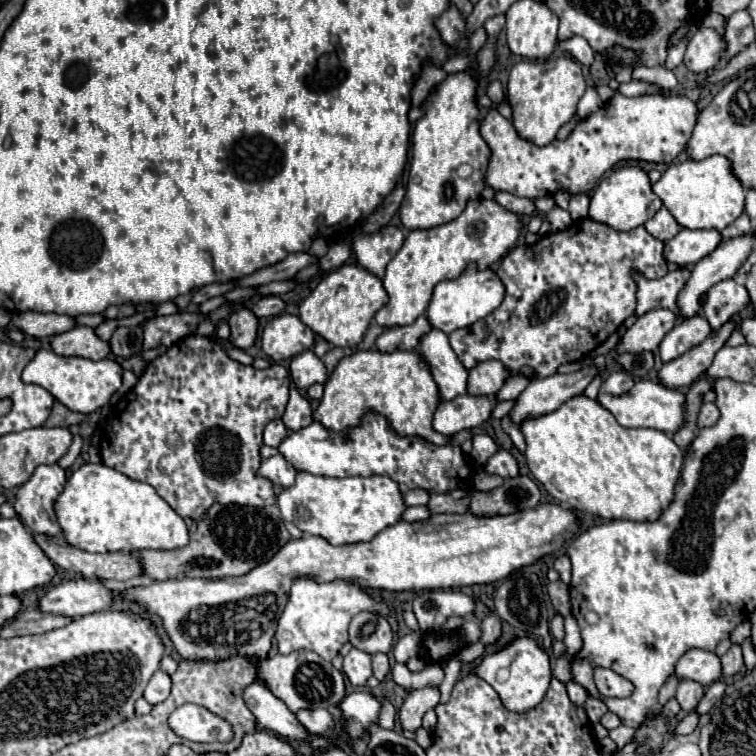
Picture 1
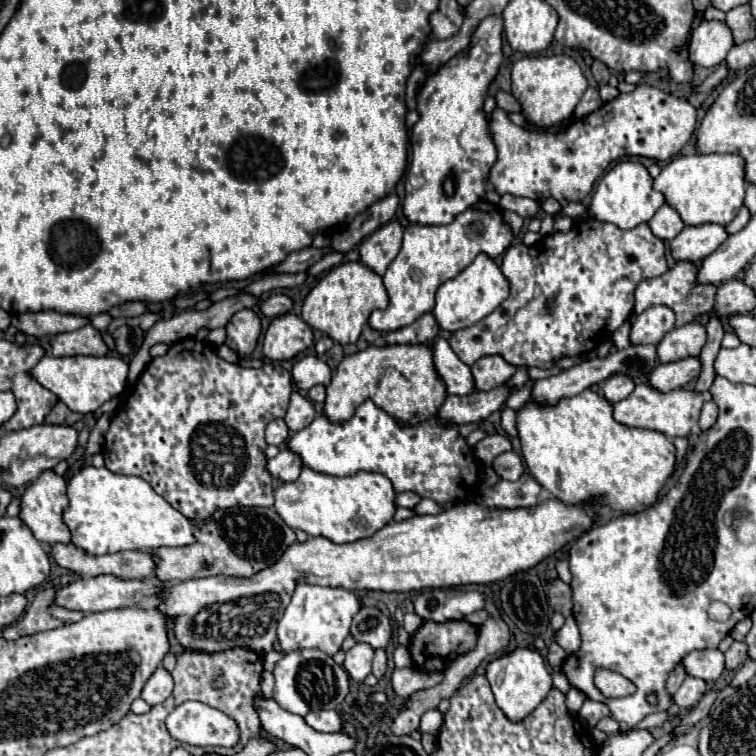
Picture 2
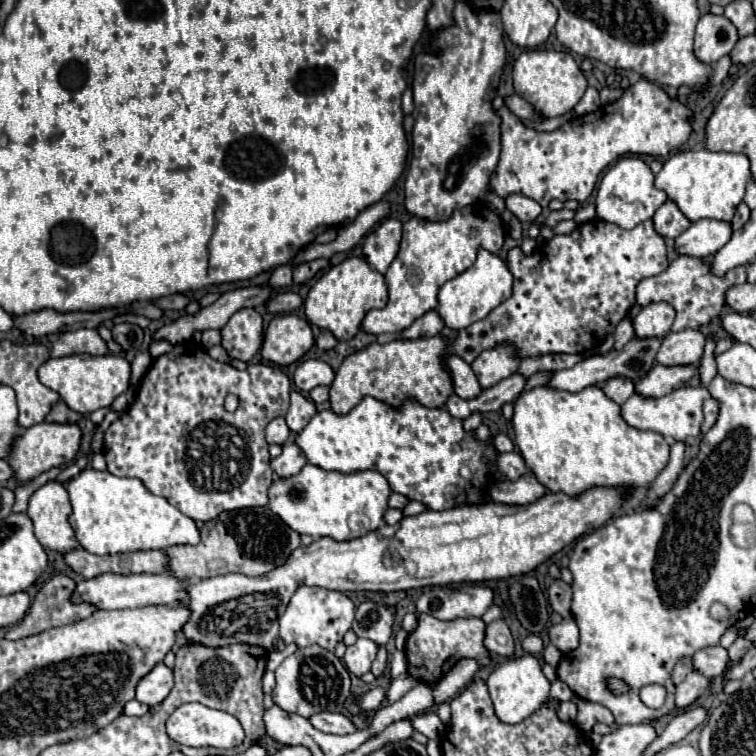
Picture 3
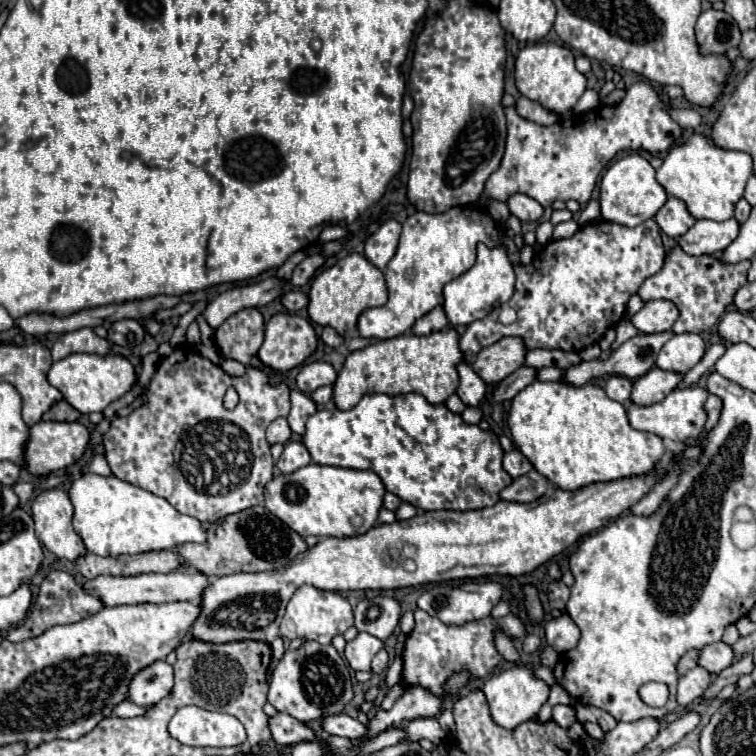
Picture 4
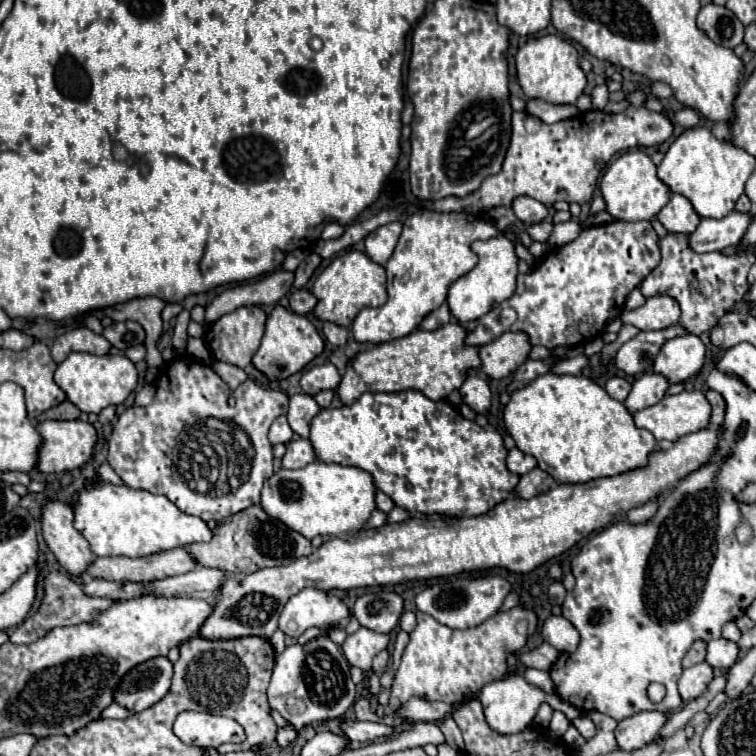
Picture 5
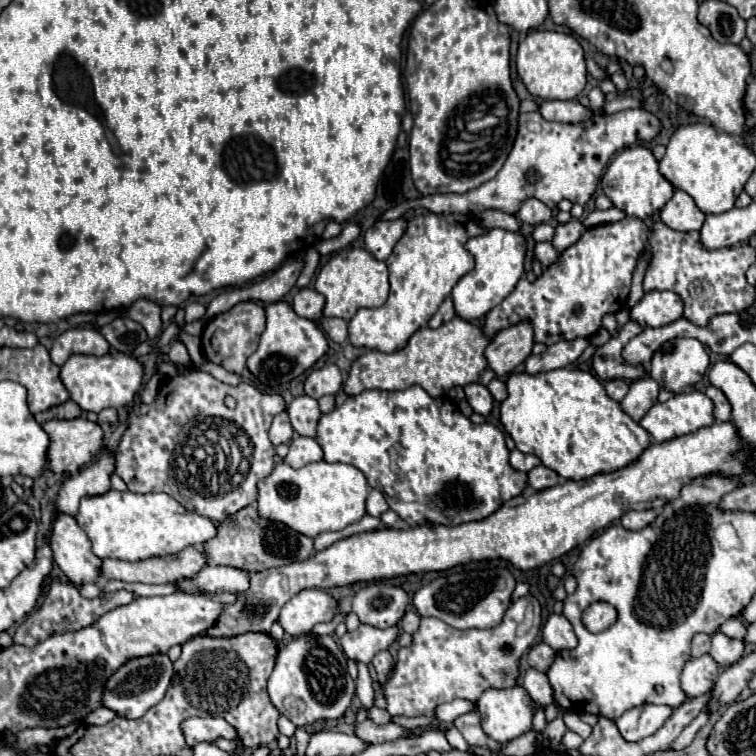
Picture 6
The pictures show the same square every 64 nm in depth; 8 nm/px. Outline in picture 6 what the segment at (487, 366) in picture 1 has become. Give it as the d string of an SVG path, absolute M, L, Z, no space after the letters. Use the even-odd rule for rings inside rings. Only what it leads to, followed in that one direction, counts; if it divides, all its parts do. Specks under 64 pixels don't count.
M518 322L500 330L492 344L486 348L488 366L496 372L496 376L504 378L512 370L516 370L532 352L534 330L530 322Z

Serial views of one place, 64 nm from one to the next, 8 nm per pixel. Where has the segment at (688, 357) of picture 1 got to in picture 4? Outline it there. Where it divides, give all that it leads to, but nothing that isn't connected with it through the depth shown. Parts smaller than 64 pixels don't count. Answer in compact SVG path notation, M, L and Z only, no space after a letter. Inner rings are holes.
M652 368L648 374L634 380L630 402L638 406L650 406L650 404L662 402L662 398L666 398L666 394L670 394L680 380L682 380L682 374Z

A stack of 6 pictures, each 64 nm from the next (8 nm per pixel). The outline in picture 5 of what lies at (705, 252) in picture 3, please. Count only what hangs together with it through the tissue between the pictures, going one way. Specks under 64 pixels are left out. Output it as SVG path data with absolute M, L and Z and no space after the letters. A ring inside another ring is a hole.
M732 210L726 218L702 218L700 226L690 234L690 246L696 252L714 252L726 250L740 244L750 222L754 220L754 212L738 212Z

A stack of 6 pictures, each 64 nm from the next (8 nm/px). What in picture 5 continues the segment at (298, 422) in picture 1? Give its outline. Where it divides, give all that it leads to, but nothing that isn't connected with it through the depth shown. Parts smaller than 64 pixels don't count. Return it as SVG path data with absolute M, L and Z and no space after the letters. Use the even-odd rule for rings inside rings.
M294 394L290 398L290 408L288 408L288 424L290 428L300 434L302 438L310 436L310 422L312 418L320 412L320 406L316 400L308 394Z

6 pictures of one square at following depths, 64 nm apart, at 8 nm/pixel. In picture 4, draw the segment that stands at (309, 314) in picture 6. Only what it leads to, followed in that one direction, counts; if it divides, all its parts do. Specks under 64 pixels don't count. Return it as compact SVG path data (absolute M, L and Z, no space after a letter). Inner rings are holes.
M286 292L284 296L282 296L282 304L290 310L290 312L300 312L302 308L306 308L308 306L308 294L304 294L304 292Z

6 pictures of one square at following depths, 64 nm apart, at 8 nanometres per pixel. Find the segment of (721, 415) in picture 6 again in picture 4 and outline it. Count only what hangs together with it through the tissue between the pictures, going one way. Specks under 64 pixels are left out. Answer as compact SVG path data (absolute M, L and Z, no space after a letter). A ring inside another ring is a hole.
M714 394L708 396L706 400L706 412L708 412L708 422L706 422L706 430L710 432L716 424L718 424L718 418L720 418L720 412L722 412L722 400Z

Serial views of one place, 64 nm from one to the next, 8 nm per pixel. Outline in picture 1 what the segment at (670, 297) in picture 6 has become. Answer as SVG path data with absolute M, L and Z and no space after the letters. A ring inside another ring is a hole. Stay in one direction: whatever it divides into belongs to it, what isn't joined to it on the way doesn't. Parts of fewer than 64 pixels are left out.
M664 308L650 310L636 318L634 326L628 328L626 336L620 340L616 350L618 352L642 352L642 350L654 352L660 346L662 338L674 328L674 324L676 324L674 312Z

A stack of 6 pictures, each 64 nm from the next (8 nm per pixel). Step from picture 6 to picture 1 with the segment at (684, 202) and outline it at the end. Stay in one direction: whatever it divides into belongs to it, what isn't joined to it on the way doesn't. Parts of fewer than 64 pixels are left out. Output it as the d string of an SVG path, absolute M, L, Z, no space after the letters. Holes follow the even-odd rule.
M662 206L662 208L658 210L658 214L644 224L644 228L646 228L654 238L660 238L662 242L668 242L670 238L674 238L674 236L682 230L682 226L678 226L676 218L666 210L666 206Z

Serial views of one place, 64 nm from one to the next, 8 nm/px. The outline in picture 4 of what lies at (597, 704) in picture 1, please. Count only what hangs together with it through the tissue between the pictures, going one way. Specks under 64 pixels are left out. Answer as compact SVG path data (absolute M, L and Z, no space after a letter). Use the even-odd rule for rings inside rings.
M576 704L576 716L578 716L580 722L596 722L596 724L600 724L604 734L610 732L616 726L616 720L608 712L600 710L600 708L594 708L594 706Z

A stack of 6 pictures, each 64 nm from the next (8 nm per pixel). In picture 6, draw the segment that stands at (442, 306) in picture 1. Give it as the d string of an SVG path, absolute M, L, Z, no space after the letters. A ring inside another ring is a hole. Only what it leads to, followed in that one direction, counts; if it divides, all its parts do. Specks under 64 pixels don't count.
M488 228L484 234L468 238L464 246L474 256L476 268L458 280L458 284L452 288L452 300L456 314L460 318L478 320L486 316L494 306L498 306L522 278L526 254L528 254L528 238L522 232Z

